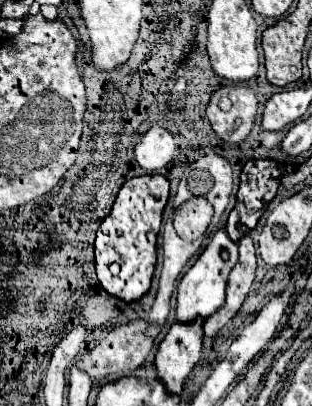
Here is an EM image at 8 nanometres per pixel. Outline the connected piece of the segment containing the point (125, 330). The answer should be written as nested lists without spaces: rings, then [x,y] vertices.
[[[134,320],[122,326],[116,326],[102,342],[98,342],[98,346],[94,346],[92,350],[88,350],[80,362],[78,368],[82,368],[90,378],[94,380],[102,380],[104,376],[114,376],[114,378],[122,378],[132,374],[138,366],[144,364],[150,348],[152,348],[152,340],[150,336],[146,336],[146,322],[144,320]]]

